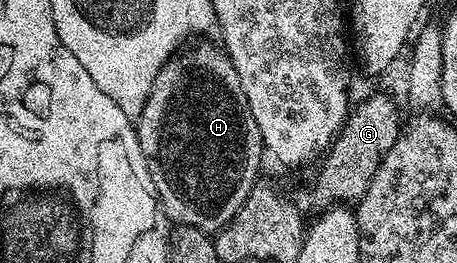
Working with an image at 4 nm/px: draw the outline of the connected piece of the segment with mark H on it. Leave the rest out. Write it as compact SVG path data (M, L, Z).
M208 41L186 45L163 64L135 125L137 139L155 184L160 213L178 226L216 232L228 224L235 212L239 212L251 188L258 185L263 147L259 124L255 124L255 116L251 116L251 104L247 104L235 64L231 64L220 45L208 46L205 42Z

